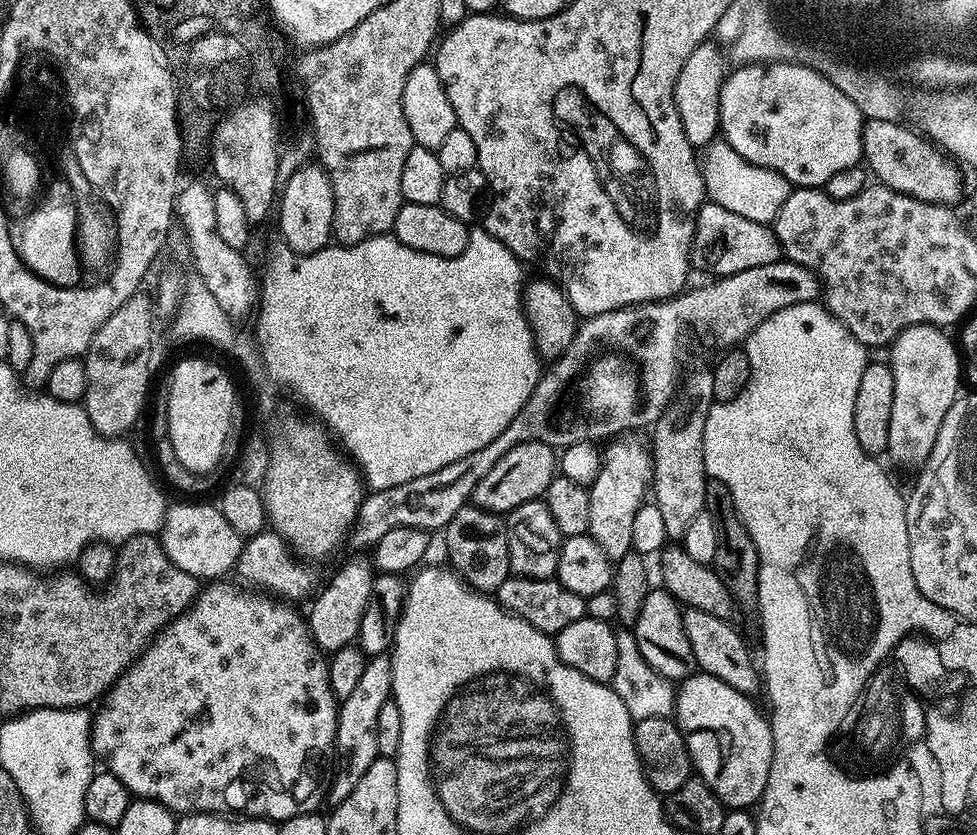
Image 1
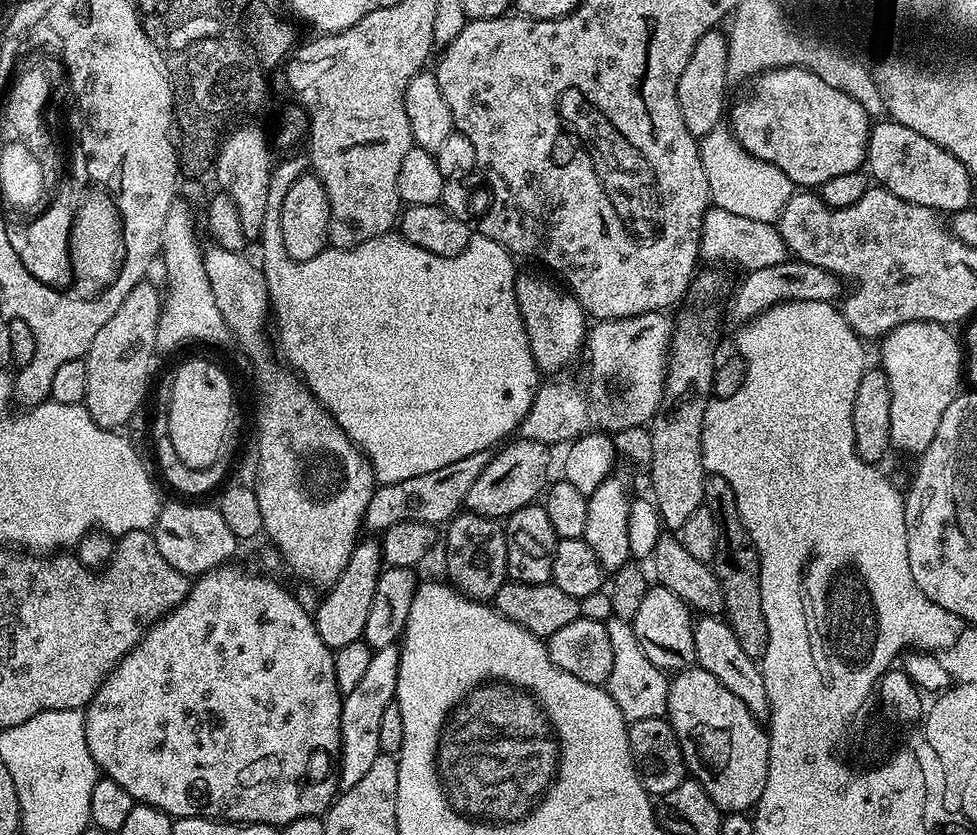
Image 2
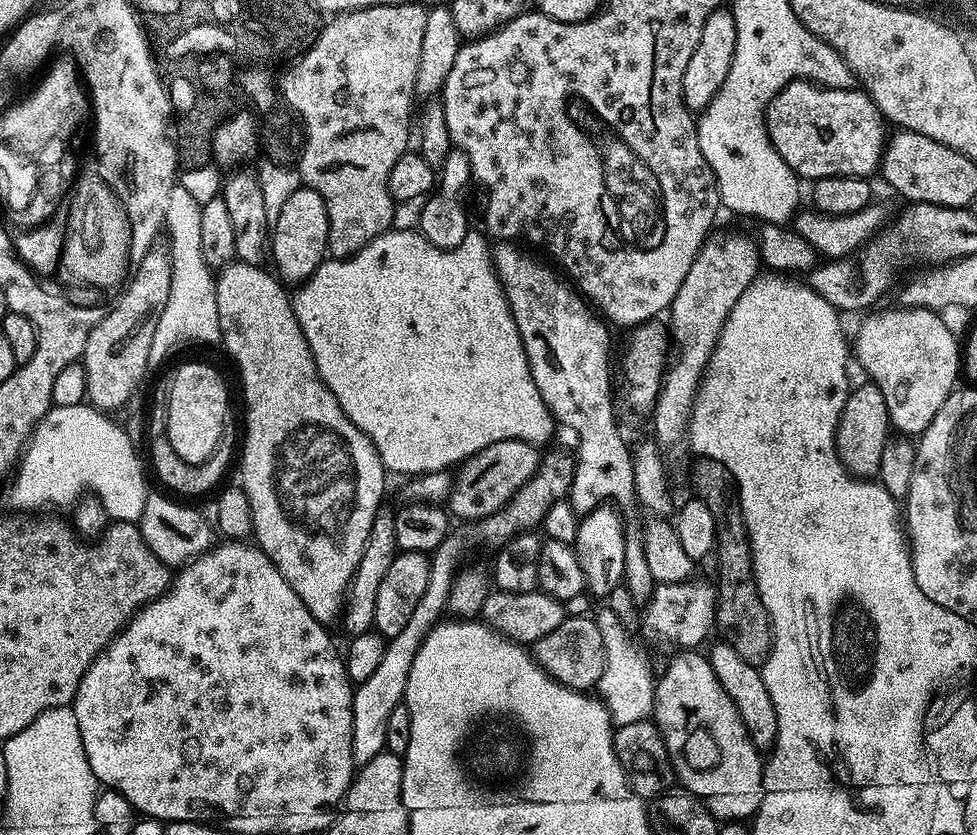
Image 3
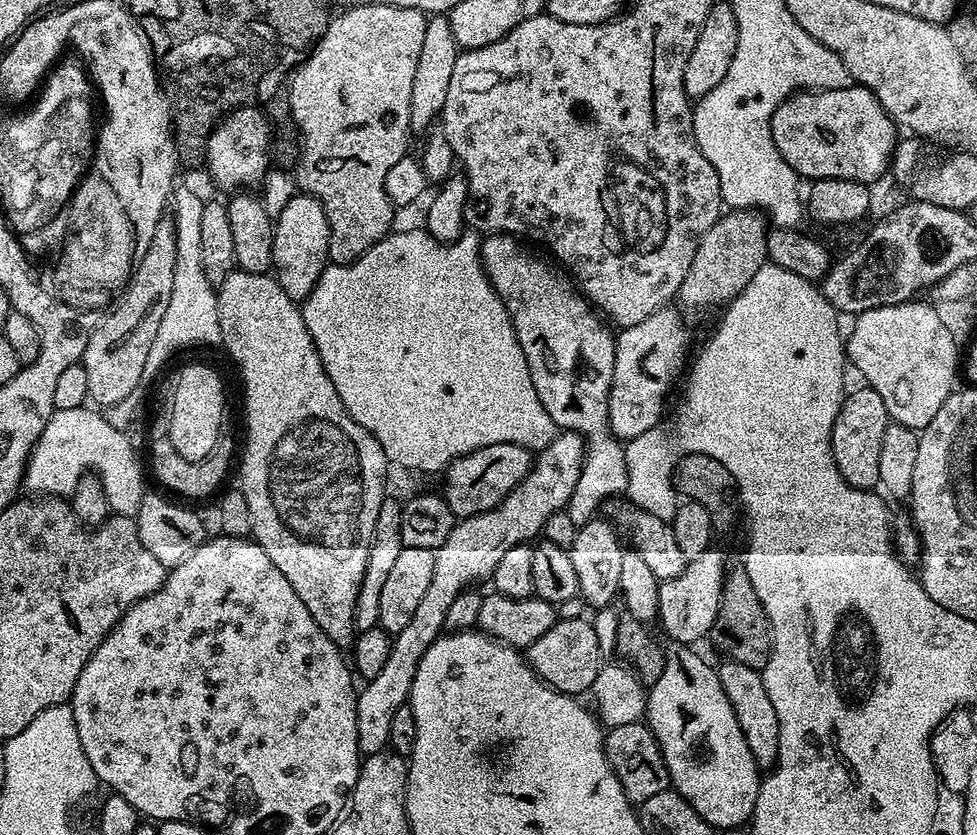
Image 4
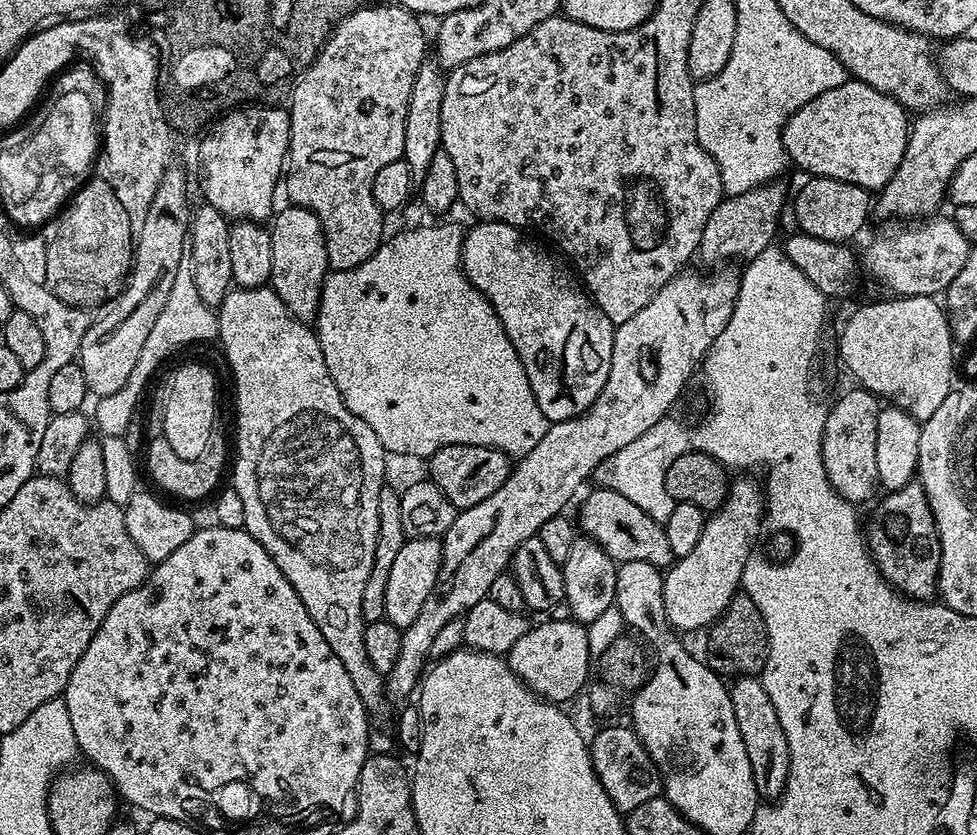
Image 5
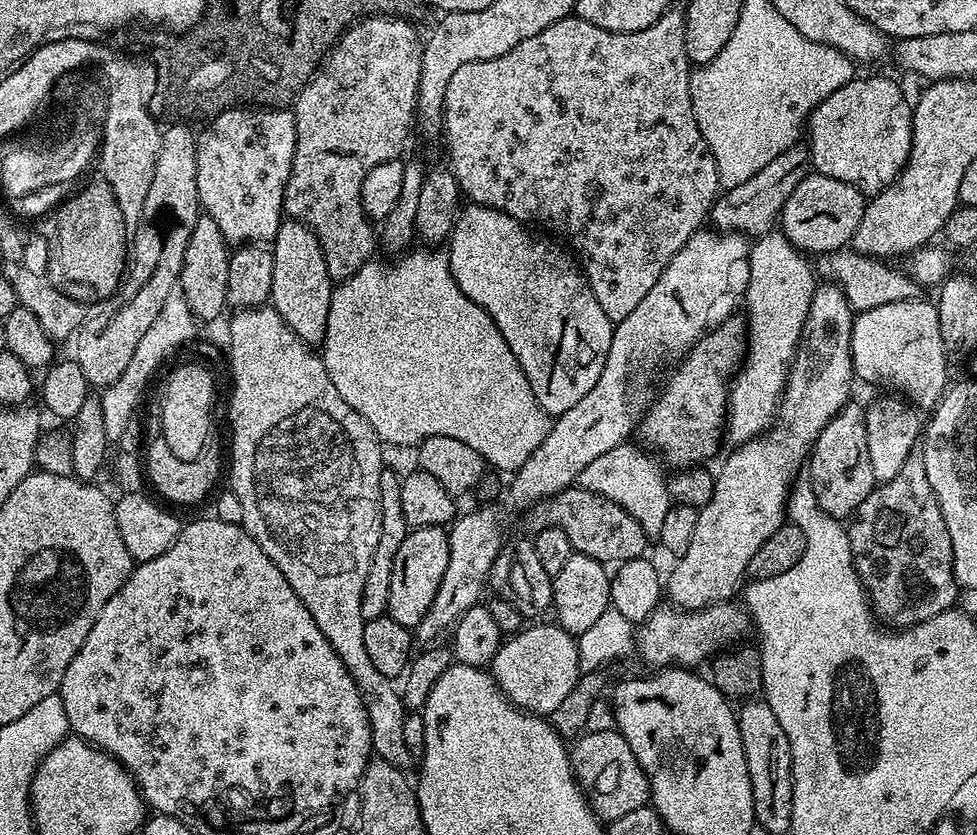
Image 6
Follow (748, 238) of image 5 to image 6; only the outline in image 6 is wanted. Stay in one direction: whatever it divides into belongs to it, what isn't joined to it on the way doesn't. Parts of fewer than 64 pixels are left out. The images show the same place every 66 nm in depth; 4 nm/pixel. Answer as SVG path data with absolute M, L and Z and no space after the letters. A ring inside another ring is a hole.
M800 142L790 150L778 154L778 158L774 158L770 166L762 166L762 170L754 174L754 178L717 195L710 213L711 227L721 232L739 232L749 238L759 238L773 231L786 206L786 198L790 198L790 194L794 194L794 186L798 186L798 182L809 175L809 164L809 149Z

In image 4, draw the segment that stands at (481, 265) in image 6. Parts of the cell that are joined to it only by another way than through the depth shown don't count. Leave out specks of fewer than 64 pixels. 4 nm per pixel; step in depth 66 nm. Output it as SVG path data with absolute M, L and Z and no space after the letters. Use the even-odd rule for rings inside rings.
M507 233L487 235L481 241L481 260L488 280L507 306L515 336L526 357L527 369L530 370L530 378L545 417L550 418L558 426L557 429L576 432L585 440L583 468L574 494L565 508L570 515L570 522L576 528L581 528L597 515L600 502L605 503L608 499L623 495L629 484L623 443L617 440L608 425L609 390L612 388L613 362L616 357L615 337L611 329L609 332L602 324L603 319L561 267L532 254L520 244L523 243Z

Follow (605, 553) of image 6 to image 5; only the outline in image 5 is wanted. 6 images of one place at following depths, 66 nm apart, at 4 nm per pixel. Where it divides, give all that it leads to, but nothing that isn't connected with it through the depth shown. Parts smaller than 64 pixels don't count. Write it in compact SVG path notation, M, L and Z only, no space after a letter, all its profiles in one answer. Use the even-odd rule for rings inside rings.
M599 486L593 487L593 489L593 492L588 496L588 501L580 508L579 531L587 539L602 546L602 550L606 550L606 554L610 554L610 558L615 560L617 565L626 562L650 562L655 568L667 569L673 563L674 557L670 550L670 541L666 539L663 523L659 519L656 521L652 512L643 512L638 506L634 506L634 502L630 502L630 498L623 497L616 490Z

